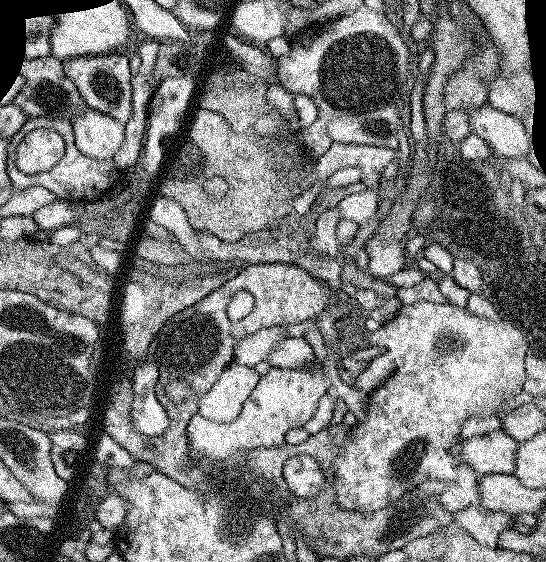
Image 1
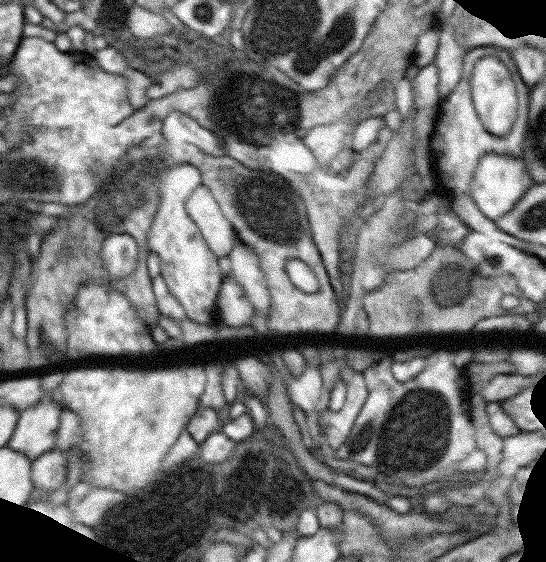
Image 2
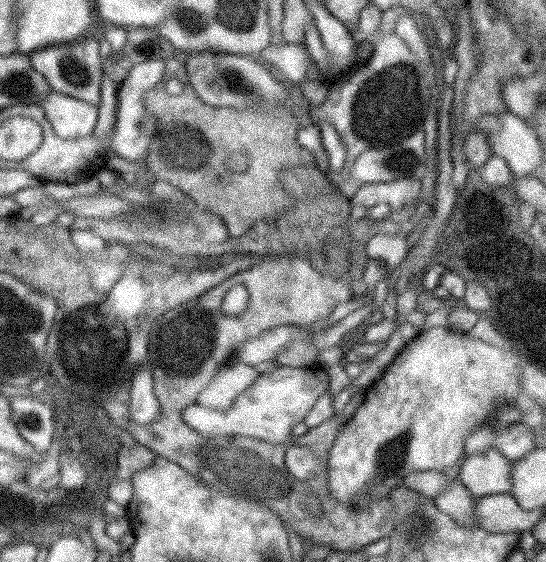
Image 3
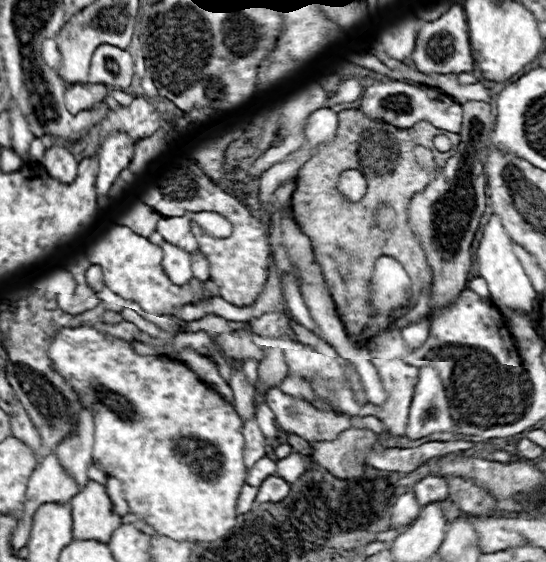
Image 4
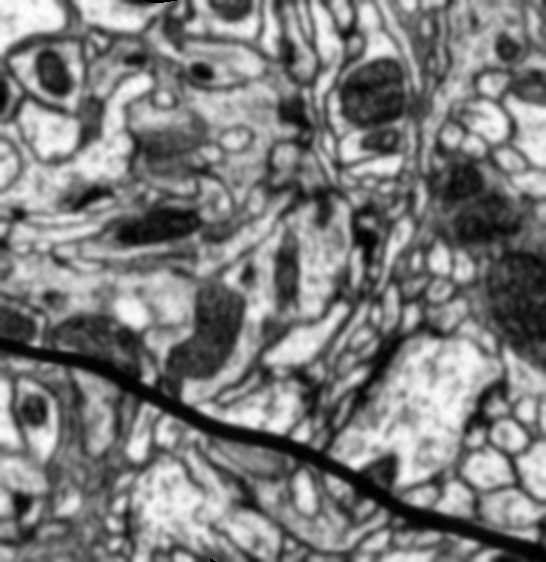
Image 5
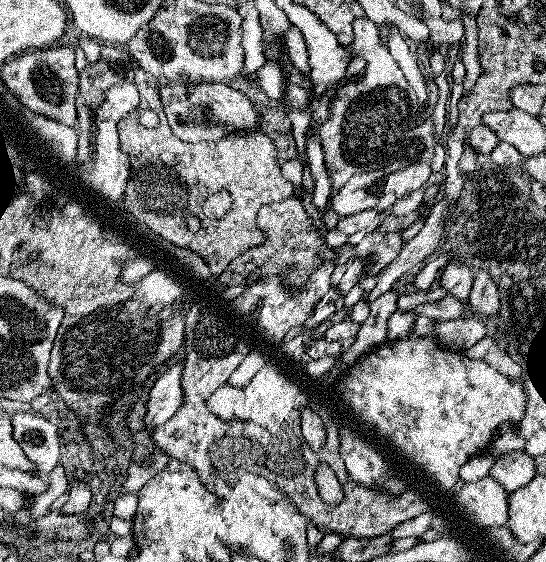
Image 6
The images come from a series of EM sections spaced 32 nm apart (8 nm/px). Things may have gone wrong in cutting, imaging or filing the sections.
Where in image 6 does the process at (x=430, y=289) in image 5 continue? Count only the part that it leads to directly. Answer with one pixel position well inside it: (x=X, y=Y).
(x=442, y=310)

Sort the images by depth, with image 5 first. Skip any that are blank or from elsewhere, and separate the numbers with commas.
5, 6, 3, 2, 1, 4

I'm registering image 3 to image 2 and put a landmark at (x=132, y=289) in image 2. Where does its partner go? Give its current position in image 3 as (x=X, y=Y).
(x=325, y=445)

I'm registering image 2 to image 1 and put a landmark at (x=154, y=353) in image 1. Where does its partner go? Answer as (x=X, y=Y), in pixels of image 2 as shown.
(x=269, y=175)

